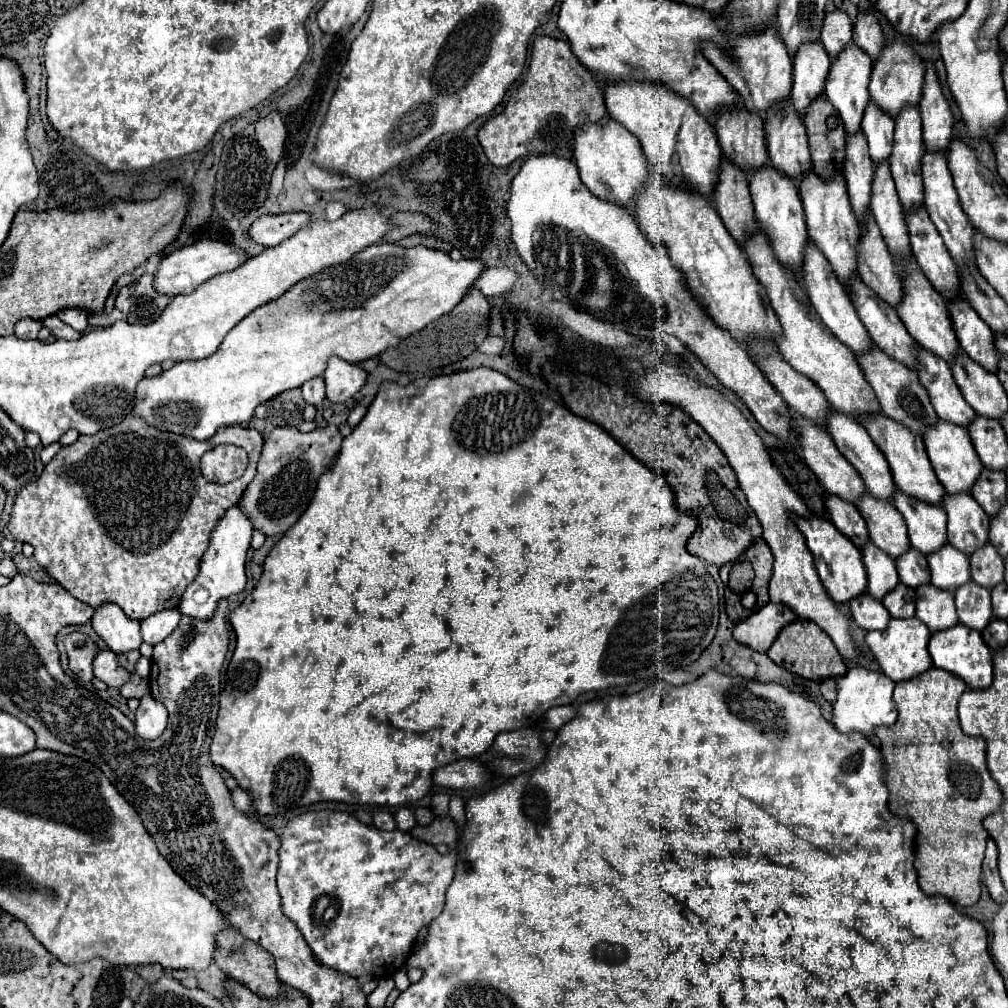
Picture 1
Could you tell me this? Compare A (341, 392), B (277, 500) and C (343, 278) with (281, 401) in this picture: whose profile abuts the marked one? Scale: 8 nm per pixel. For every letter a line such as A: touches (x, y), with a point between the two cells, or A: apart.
A: apart
B: touches (287, 426)
C: touches (273, 396)

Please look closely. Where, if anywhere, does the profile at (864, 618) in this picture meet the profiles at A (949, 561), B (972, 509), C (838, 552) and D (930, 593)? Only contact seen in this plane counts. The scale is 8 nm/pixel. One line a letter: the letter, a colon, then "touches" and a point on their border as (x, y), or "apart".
A: apart
B: apart
C: touches (856, 597)
D: apart

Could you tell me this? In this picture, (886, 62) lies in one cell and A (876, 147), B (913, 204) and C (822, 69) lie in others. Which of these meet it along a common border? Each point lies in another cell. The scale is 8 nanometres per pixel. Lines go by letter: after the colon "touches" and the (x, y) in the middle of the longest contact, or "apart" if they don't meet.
A: touches (881, 110)
B: touches (904, 108)
C: apart

